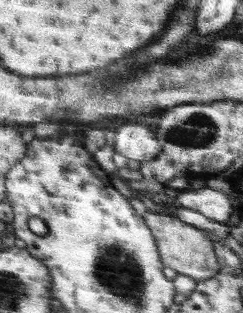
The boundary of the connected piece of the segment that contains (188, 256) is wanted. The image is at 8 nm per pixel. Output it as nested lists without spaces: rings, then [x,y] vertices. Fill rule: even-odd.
[[[145,213],[145,221],[156,238],[156,243],[161,252],[161,259],[164,264],[171,269],[175,269],[178,274],[187,275],[195,281],[211,279],[220,273],[219,257],[213,253],[213,243],[211,239],[203,233],[203,230],[193,227],[172,216],[164,216],[155,213]]]

